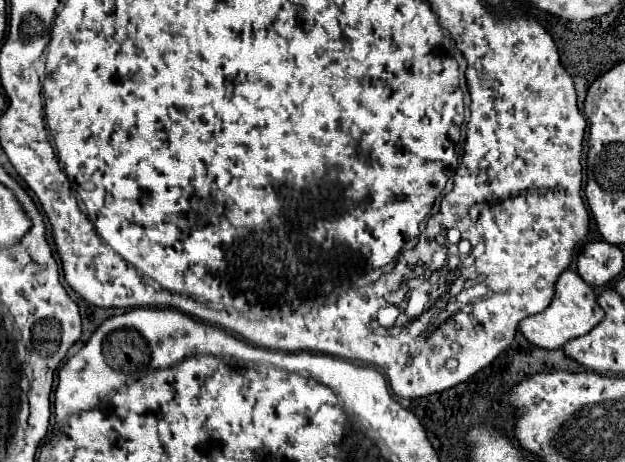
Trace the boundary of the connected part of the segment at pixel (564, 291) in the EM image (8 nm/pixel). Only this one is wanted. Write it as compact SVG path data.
M565 270L557 280L557 292L553 296L553 304L545 312L521 320L519 330L525 334L525 338L531 344L545 350L553 350L553 348L563 348L563 344L567 344L569 340L579 338L589 330L593 330L603 320L603 316L605 312L597 304L595 290L589 284L585 284L577 272Z

